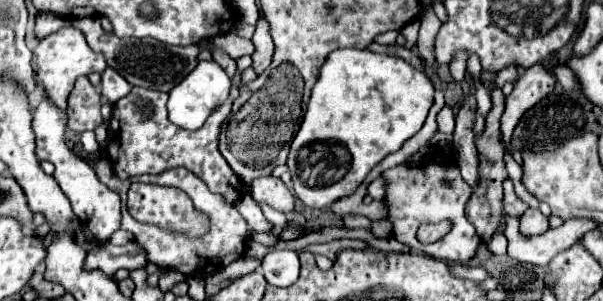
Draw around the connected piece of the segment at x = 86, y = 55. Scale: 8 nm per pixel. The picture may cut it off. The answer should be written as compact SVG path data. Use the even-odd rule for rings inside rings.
M62 27L56 33L50 33L48 37L44 37L38 47L34 49L36 57L38 57L38 75L36 79L40 81L40 85L46 89L48 97L58 105L58 107L66 107L66 99L74 87L74 81L80 75L90 75L90 73L102 73L106 69L106 59L102 53L96 53L88 47L86 37L80 29L76 27Z

